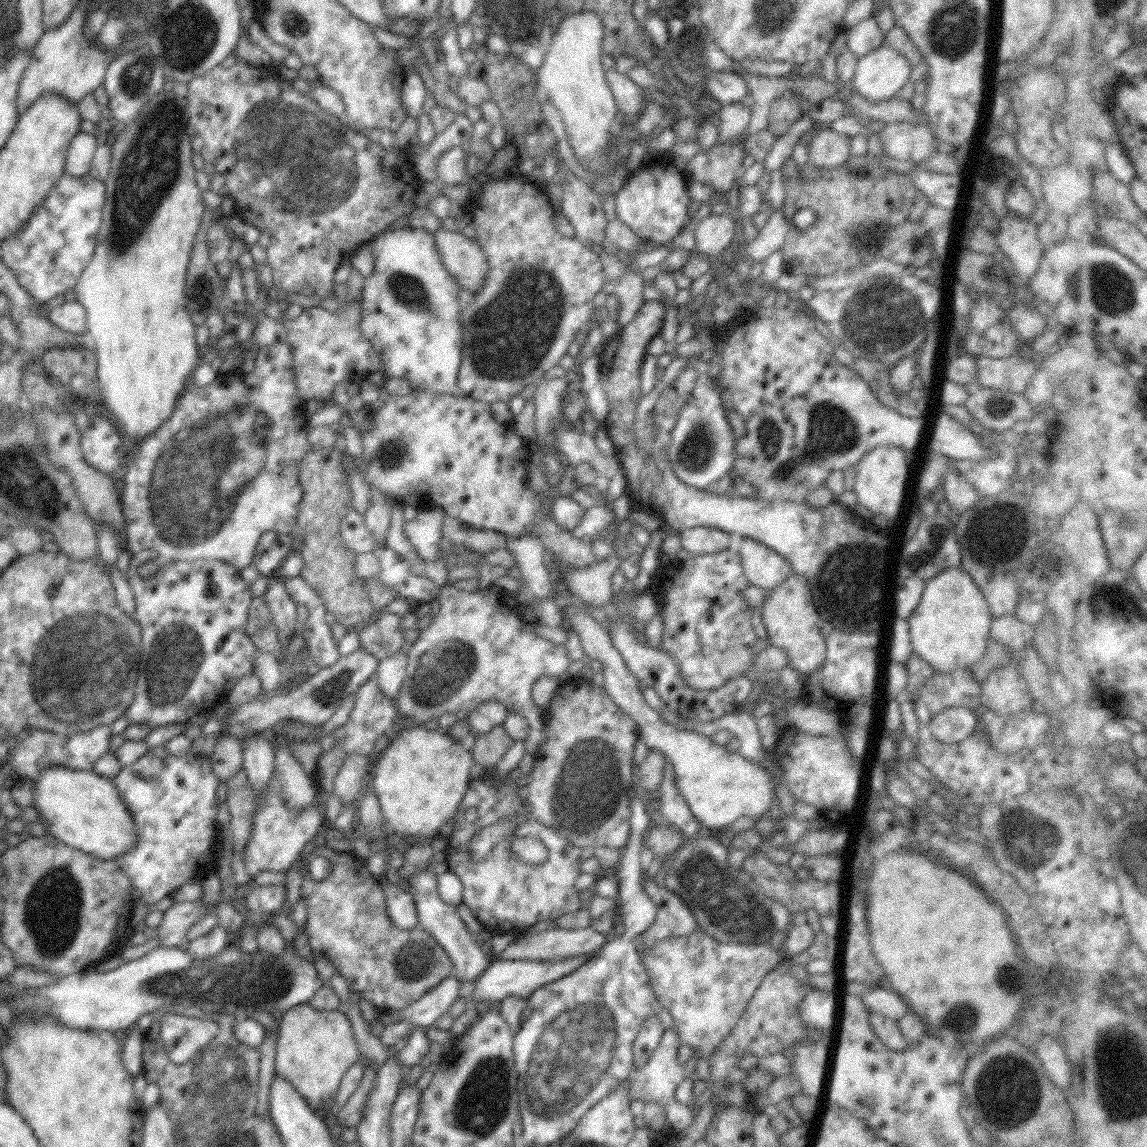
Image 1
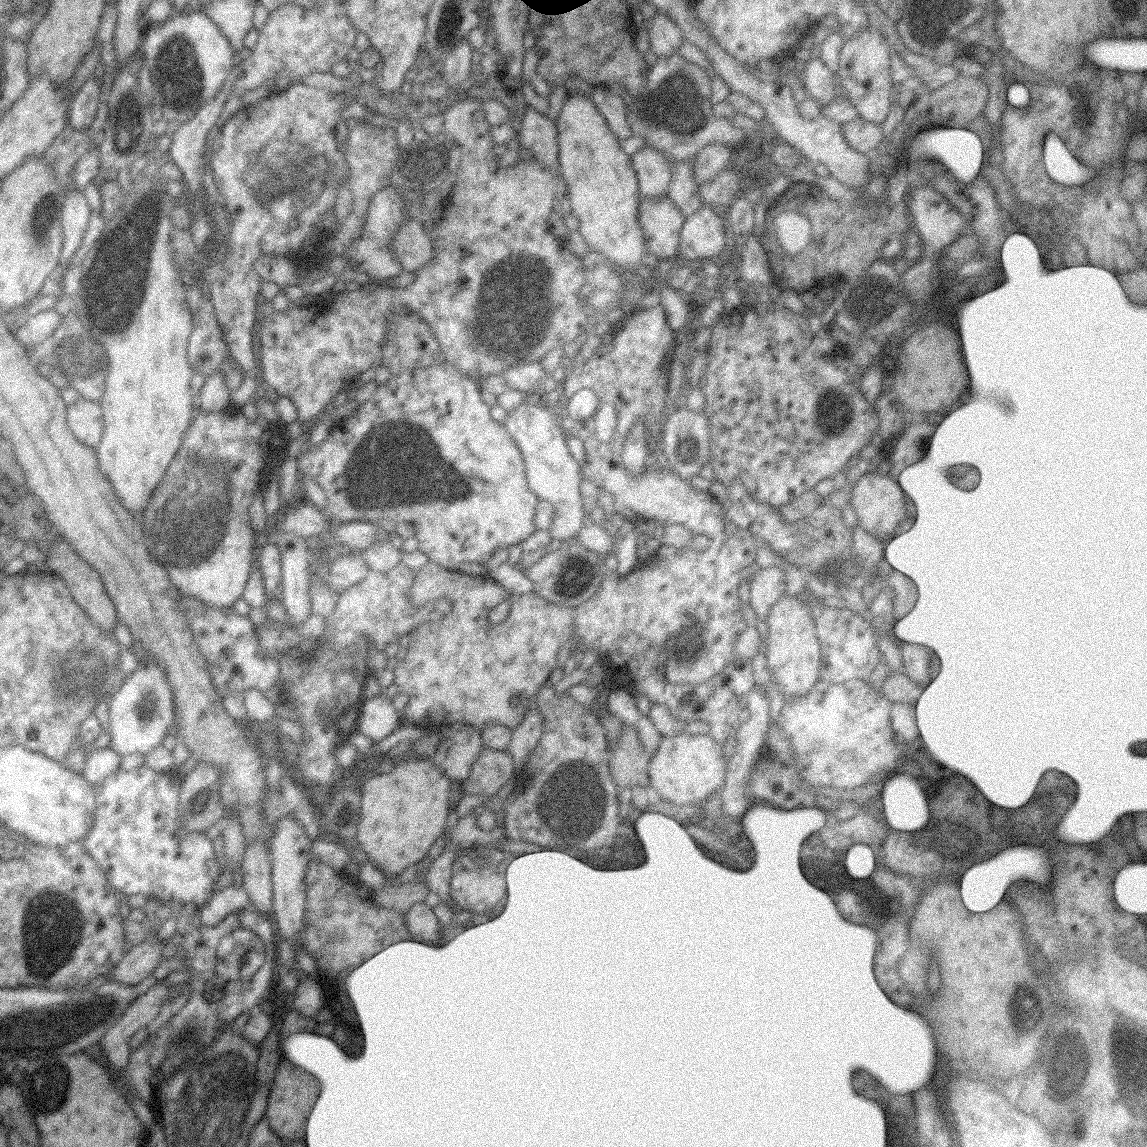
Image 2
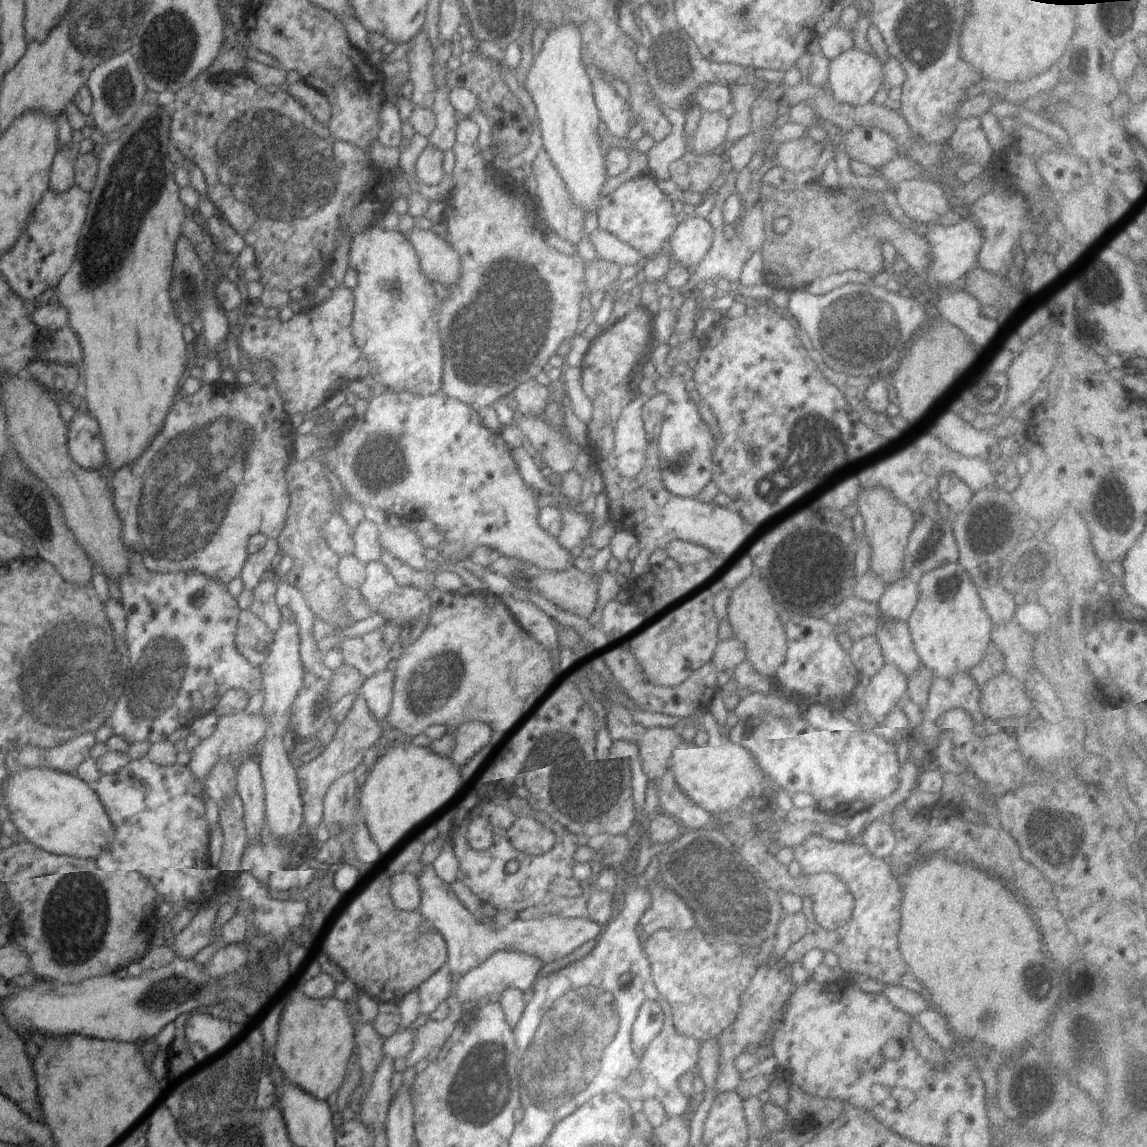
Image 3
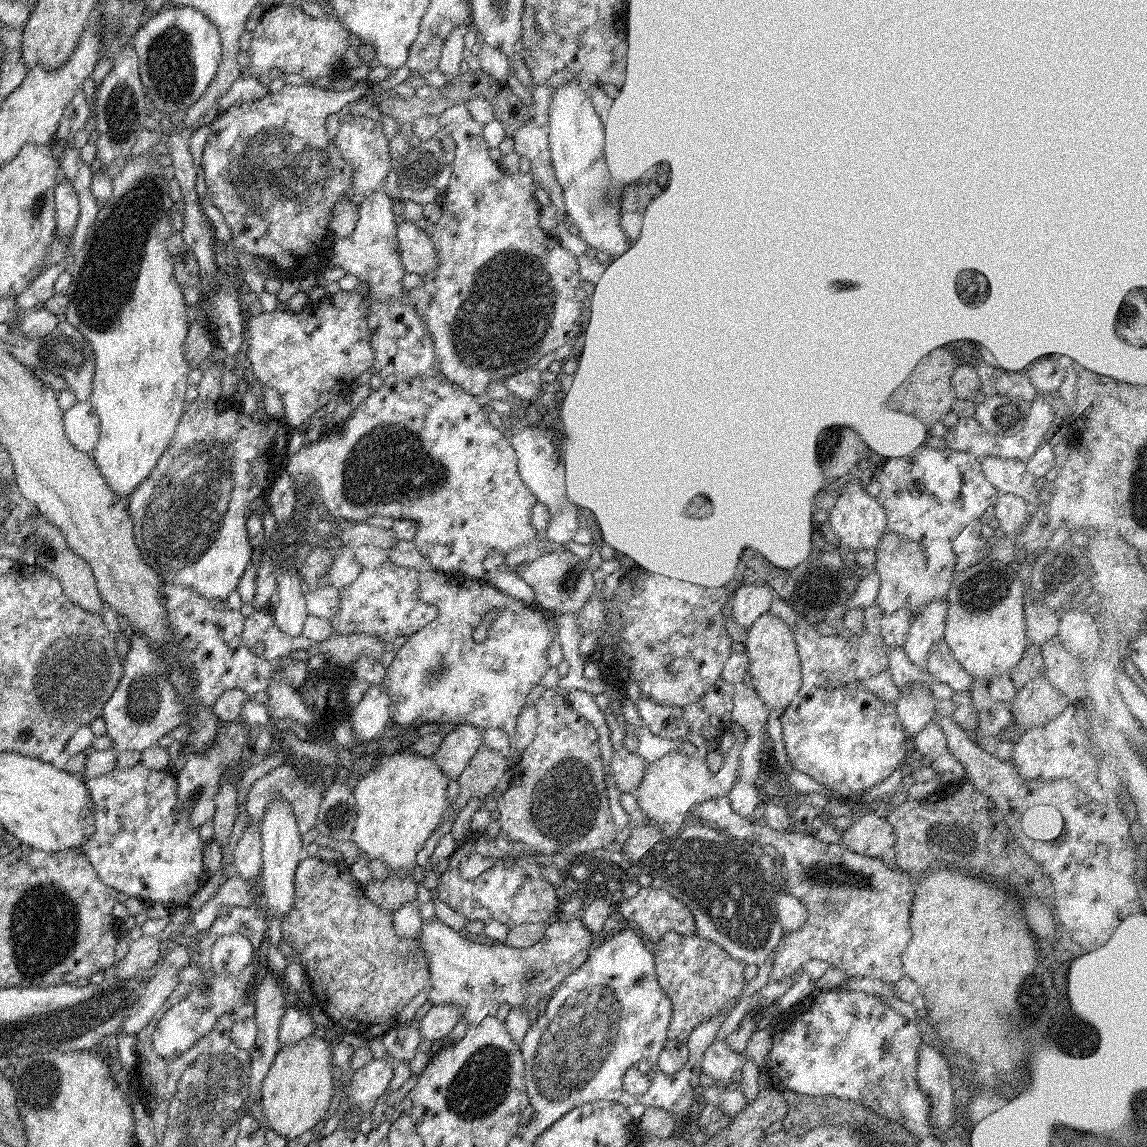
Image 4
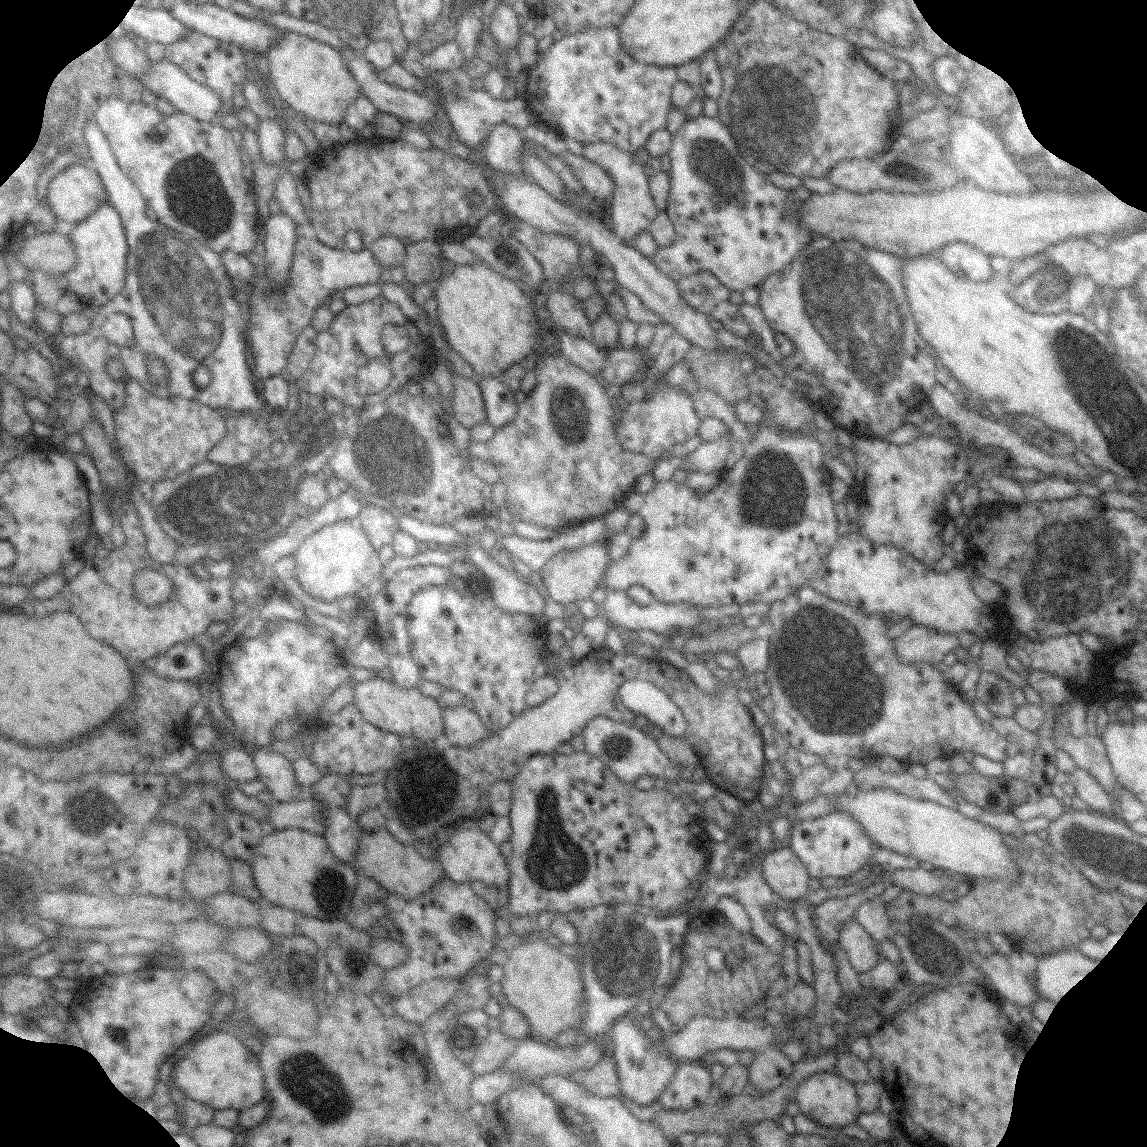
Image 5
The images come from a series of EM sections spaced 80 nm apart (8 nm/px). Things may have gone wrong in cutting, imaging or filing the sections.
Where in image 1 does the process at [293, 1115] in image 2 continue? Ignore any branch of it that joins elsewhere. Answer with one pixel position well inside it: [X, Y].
[315, 1048]

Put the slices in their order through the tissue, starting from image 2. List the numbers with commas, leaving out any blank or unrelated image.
2, 4, 5, 3, 1

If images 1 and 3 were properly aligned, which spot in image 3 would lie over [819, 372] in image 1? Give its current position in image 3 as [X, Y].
[799, 385]

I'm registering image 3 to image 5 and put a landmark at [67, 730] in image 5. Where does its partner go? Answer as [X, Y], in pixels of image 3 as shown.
[1000, 899]

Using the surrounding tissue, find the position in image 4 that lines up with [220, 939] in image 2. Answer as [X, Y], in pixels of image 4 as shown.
[214, 940]

